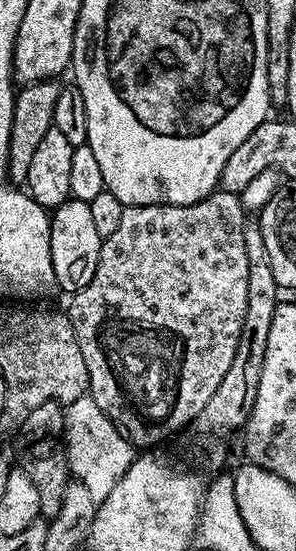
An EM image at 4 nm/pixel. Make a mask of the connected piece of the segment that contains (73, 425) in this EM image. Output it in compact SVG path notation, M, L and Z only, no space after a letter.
M90 396L73 400L65 410L65 437L67 439L67 464L70 473L89 488L96 504L103 502L109 492L125 476L137 458L136 447L124 431L112 422Z

